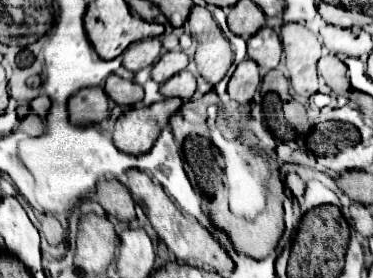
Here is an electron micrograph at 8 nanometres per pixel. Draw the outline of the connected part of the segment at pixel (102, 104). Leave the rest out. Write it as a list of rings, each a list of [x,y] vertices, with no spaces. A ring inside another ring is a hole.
[[[87,87],[69,99],[69,119],[73,125],[95,125],[109,115],[109,97],[103,87]]]

